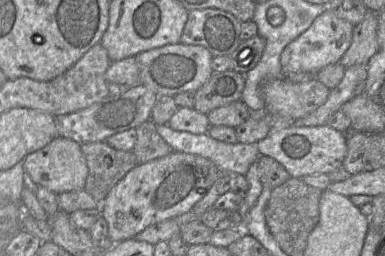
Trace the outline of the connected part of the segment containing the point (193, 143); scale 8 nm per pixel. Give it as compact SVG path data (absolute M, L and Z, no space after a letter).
M157 125L159 135L174 152L185 152L211 160L222 173L245 175L250 166L258 160L257 143L226 143L208 135L176 131L165 125Z

